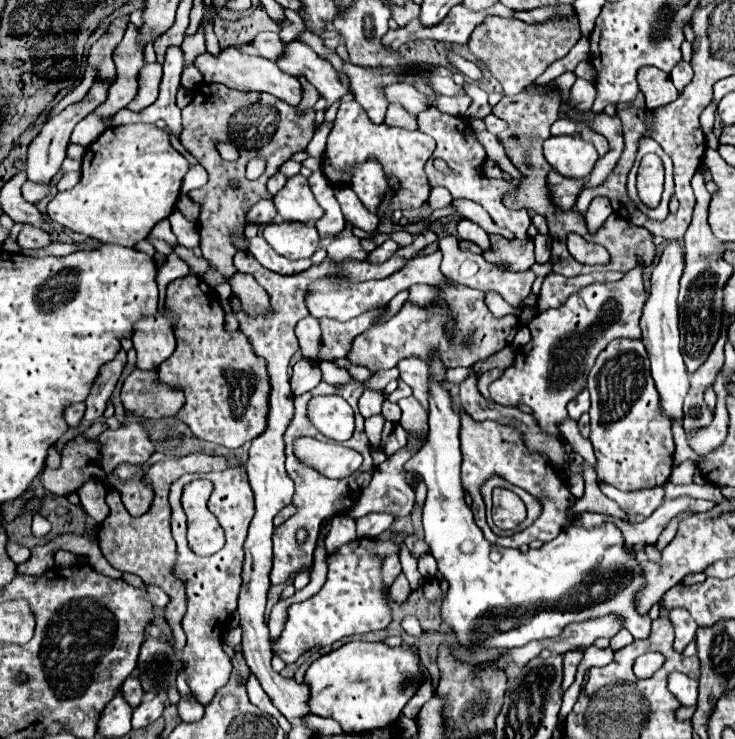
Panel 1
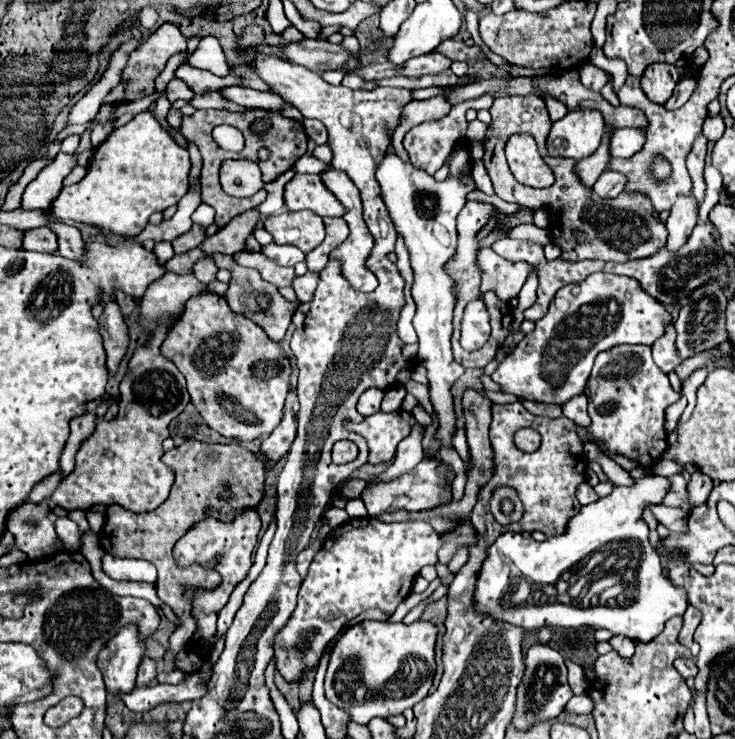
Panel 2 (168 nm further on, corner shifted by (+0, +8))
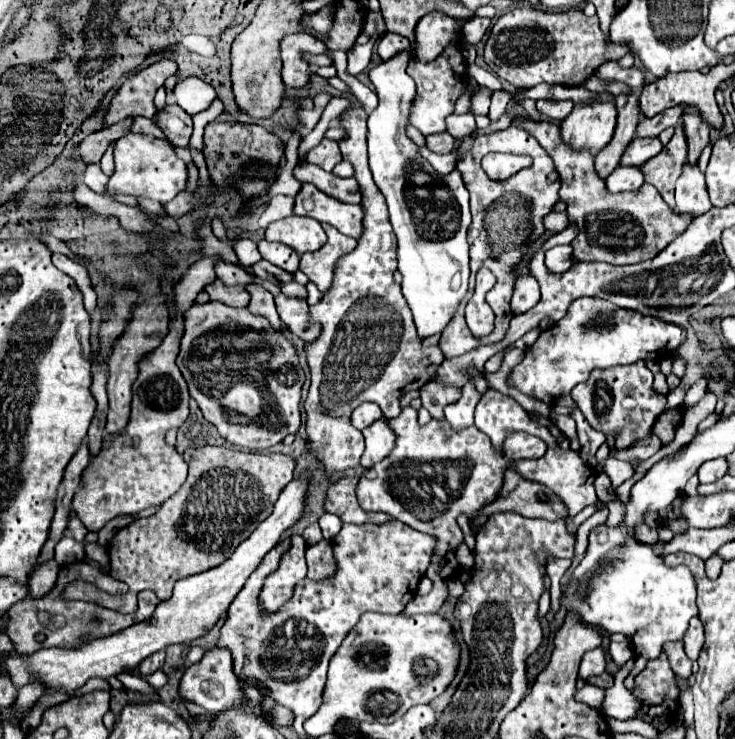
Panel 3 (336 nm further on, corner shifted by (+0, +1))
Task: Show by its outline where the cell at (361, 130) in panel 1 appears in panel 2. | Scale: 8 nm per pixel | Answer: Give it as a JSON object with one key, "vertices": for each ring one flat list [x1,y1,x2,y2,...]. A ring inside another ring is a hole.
{"vertices":[[484,94,484,96,476,98,476,100,468,100,468,102,462,102,462,104,454,106,454,108,450,110,450,114,444,116,442,120,432,120,432,122,418,124,418,126,414,126,410,132,406,132,406,136,404,136,404,148,406,148,406,152,408,152,408,156,410,156,412,164,414,164,414,168,422,168,426,174,434,174,434,172,446,162,446,158,448,158,454,142,464,138,464,134,466,134,466,124,468,124,468,122,466,122,466,116,464,116,466,110,468,110,468,108,474,108,474,110,490,108,492,102,494,102,494,98,492,98,490,94]]}

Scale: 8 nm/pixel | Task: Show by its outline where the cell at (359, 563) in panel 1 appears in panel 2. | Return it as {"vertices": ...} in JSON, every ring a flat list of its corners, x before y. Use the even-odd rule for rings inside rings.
{"vertices":[[358,518,334,528,310,564,292,618,274,640,276,668,282,676,292,682,318,664,324,646,358,614,370,608,394,614,396,606,410,594,420,568,438,562,438,548,440,534,426,522,384,524,374,518]]}

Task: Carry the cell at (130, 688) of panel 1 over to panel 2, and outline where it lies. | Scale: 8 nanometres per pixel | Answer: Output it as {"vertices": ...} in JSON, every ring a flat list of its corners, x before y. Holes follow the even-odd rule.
{"vertices":[[148,658,148,660,142,660,140,668,138,668,138,678,136,678,136,686,146,686,150,684,150,680,156,678,156,666,154,662]]}

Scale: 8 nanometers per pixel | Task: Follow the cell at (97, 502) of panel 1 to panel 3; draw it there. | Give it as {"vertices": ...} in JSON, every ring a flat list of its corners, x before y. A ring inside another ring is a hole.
{"vertices":[[88,533,84,541,78,542,74,538,64,536,55,547,54,560,62,565,78,562,84,559,85,545,96,541,96,533]]}

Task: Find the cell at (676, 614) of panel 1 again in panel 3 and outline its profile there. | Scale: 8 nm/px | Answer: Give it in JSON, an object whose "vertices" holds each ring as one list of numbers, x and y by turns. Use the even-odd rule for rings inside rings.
{"vertices":[[692,617,690,619,690,625,686,629,686,635,684,635,684,649,686,649,686,655,696,661,702,647,704,647,704,627,702,627,702,621,698,617]]}

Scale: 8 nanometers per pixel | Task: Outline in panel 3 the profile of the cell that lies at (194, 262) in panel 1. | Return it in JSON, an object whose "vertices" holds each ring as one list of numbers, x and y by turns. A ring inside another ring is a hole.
{"vertices":[[256,283,246,285,246,289,248,289,248,293,252,295,248,309,250,309,254,315,266,317,276,331,282,331,282,327,280,327,280,317,278,317,278,311,276,311,272,293,266,291,262,285,256,285]]}

